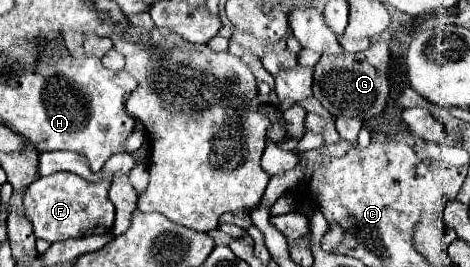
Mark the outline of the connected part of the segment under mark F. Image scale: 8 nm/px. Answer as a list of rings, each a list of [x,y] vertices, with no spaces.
[[[53,173],[47,177],[35,179],[25,191],[25,215],[33,223],[33,231],[37,239],[45,239],[49,243],[65,241],[71,237],[85,235],[105,235],[113,227],[115,207],[109,201],[109,177],[103,177],[99,183],[87,183],[87,179],[75,173]]]

